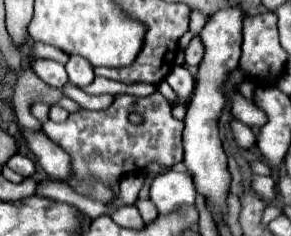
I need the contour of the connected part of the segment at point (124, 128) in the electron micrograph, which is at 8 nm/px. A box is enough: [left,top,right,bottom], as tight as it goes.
[43,91,183,203]

